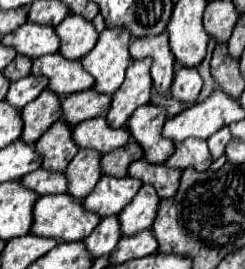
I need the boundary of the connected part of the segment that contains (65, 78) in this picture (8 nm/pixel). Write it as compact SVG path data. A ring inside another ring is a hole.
M61 53L33 59L33 75L45 75L49 89L57 95L71 95L93 87L93 77L81 67L81 59L65 59Z

